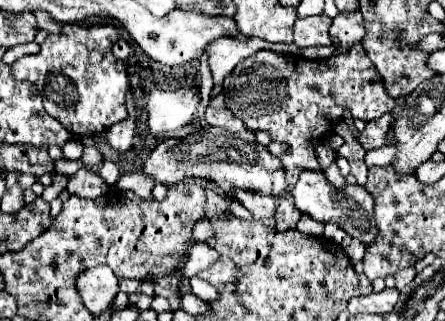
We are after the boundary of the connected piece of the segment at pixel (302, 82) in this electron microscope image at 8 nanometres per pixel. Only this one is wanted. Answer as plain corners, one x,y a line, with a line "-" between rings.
354,45
348,53
334,55
334,59
316,61
294,53
282,55
260,51
236,65
236,69
224,79
222,93
226,97
226,107
242,119
248,131
262,129
272,141
288,145
288,153
280,155
288,185
296,185
304,169
322,171
314,149
334,135
334,125
344,117
346,109
352,119
372,121
394,111
396,105
386,93
386,85
362,45

